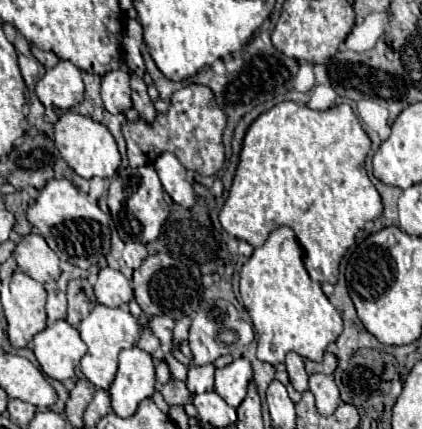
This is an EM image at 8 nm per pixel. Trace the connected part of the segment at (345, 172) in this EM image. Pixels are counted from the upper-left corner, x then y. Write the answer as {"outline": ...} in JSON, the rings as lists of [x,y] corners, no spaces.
{"outline":[[[298,102],[276,104],[268,112],[260,114],[244,136],[232,190],[218,214],[222,228],[230,236],[246,240],[256,248],[262,246],[268,234],[278,226],[290,226],[306,250],[304,262],[310,278],[320,284],[336,284],[340,260],[350,244],[355,242],[358,230],[364,228],[368,220],[376,220],[382,214],[382,198],[364,168],[368,152],[370,138],[348,104],[340,104],[324,112],[310,110]]]}

